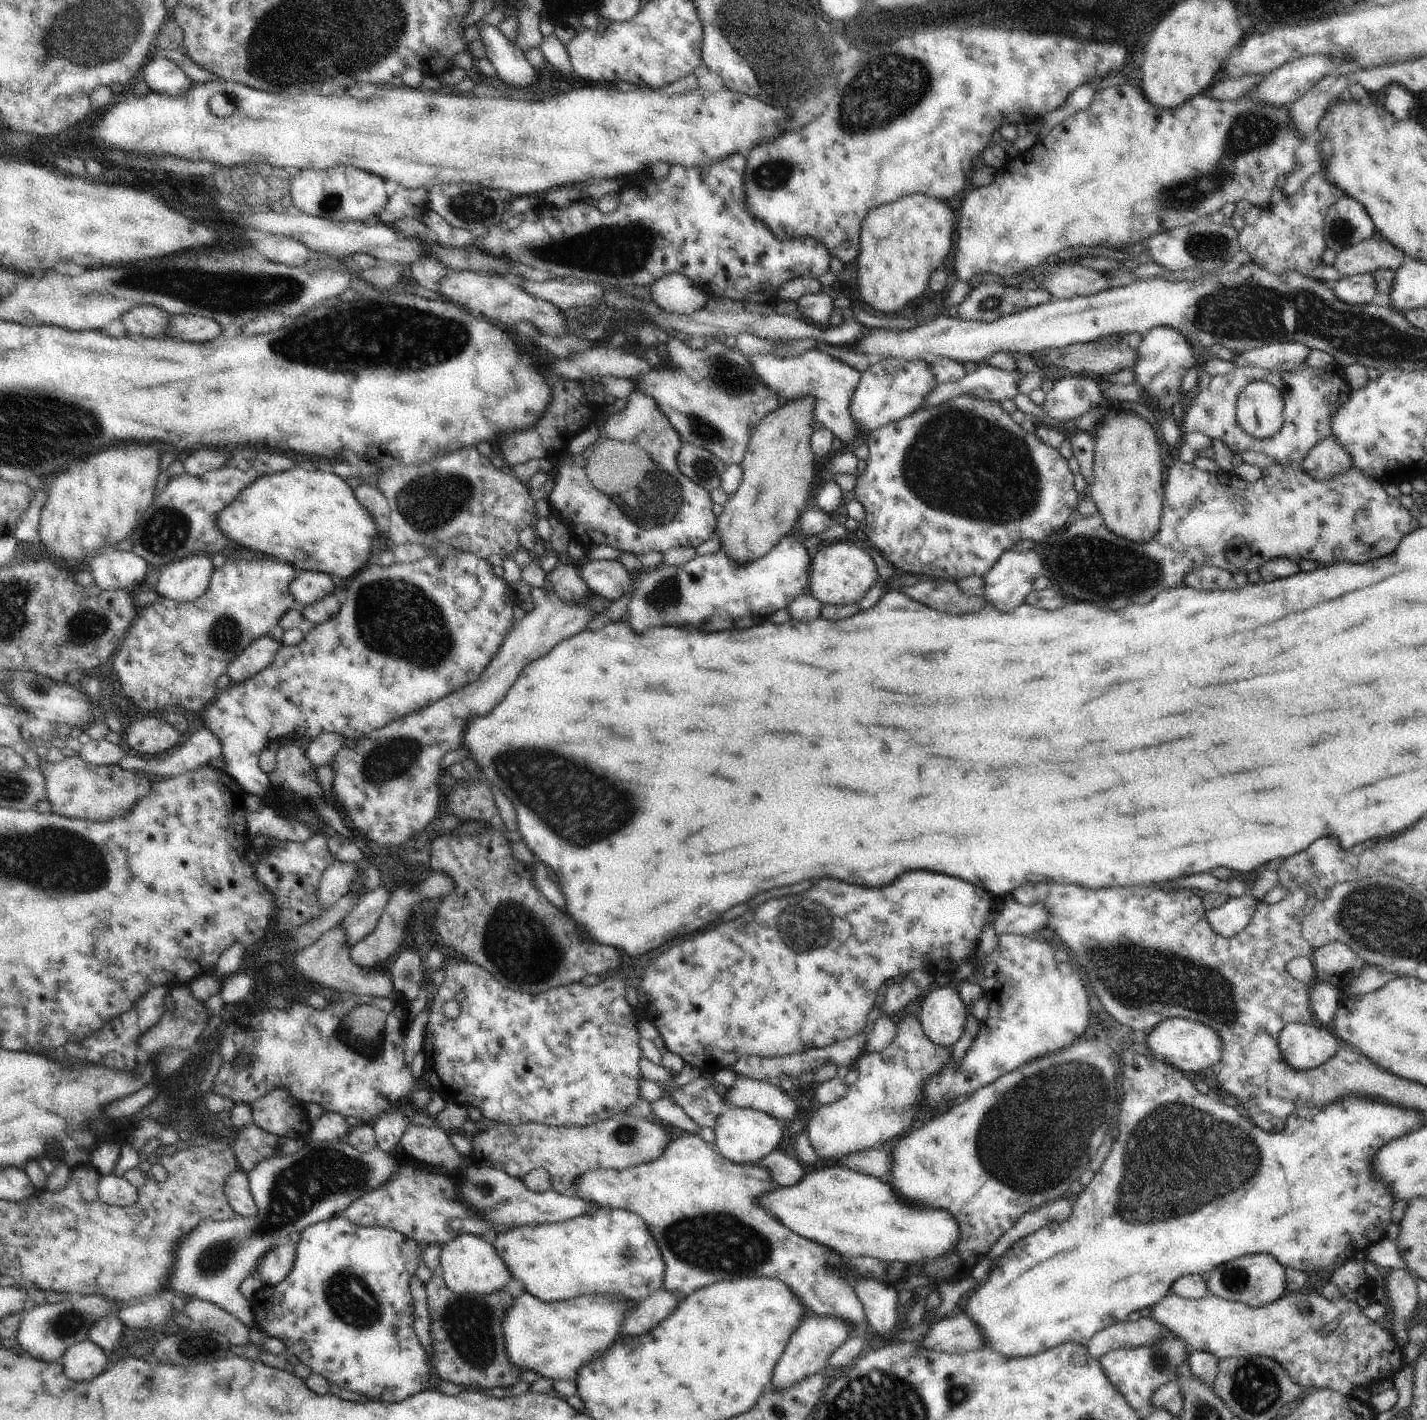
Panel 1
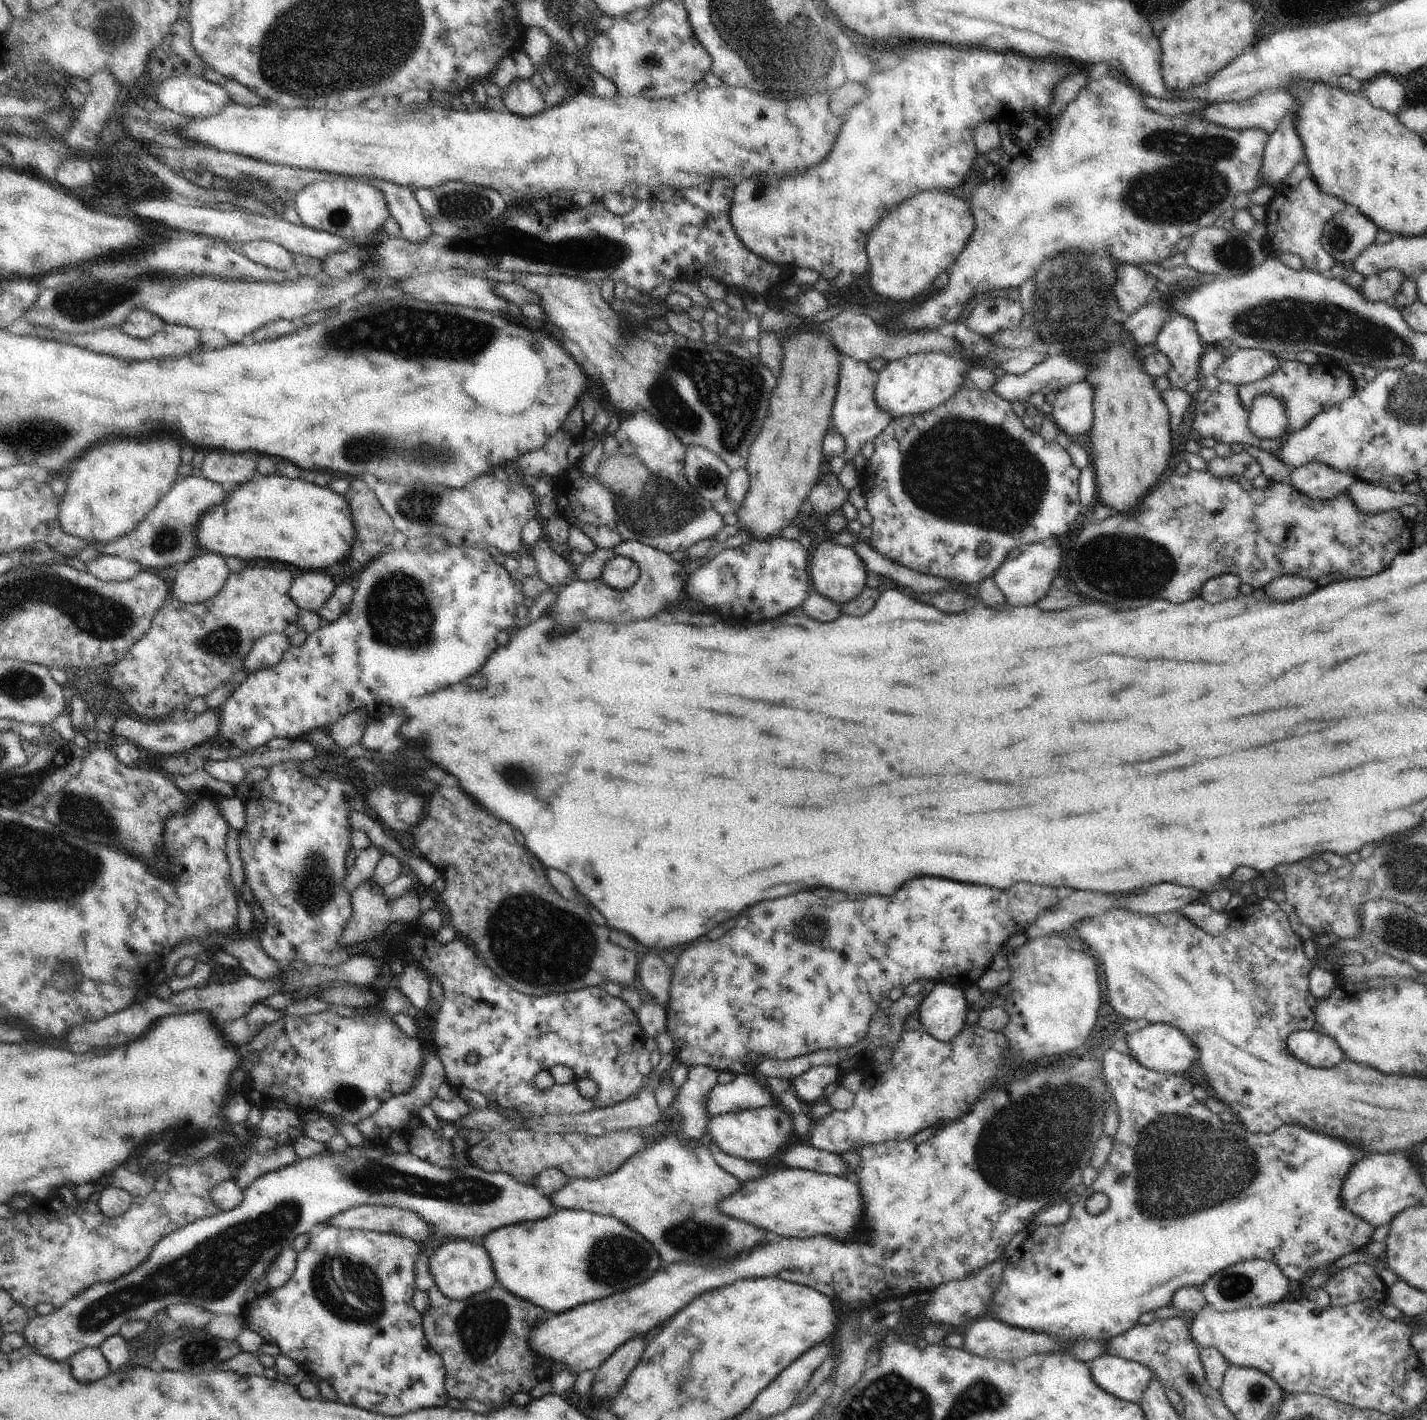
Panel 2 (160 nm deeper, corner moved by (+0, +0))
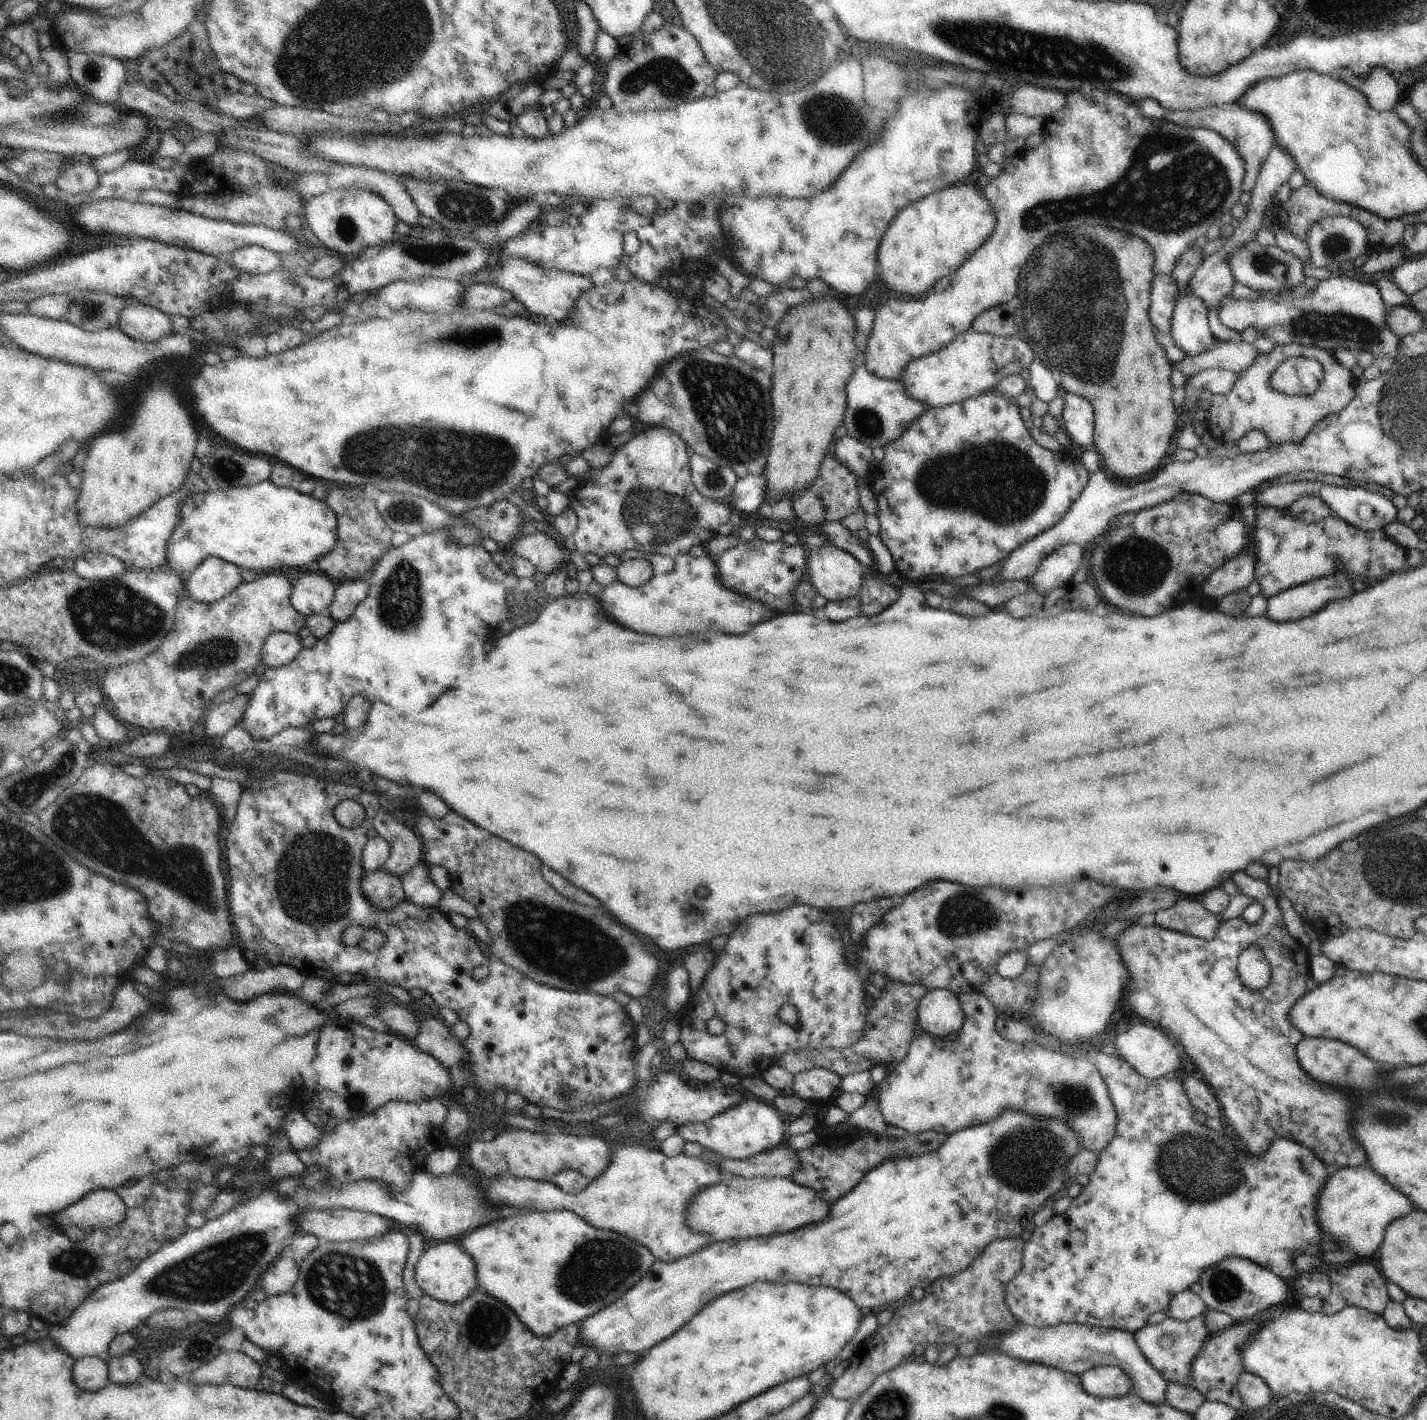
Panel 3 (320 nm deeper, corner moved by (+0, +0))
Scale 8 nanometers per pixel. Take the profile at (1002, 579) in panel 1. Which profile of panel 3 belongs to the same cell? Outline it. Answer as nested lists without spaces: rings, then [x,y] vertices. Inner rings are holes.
[[[1066,543],[1050,553],[1031,577],[1034,591],[1047,593],[1062,588],[1072,581],[1072,576],[1085,564],[1088,547],[1078,543]]]

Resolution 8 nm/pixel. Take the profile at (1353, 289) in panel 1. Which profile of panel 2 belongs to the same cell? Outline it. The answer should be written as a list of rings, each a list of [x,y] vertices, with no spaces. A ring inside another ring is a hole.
[[[1386,270],[1365,278],[1363,285],[1358,290],[1370,302],[1385,301],[1398,294],[1406,278],[1400,270]]]

